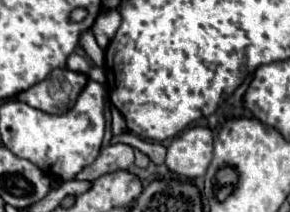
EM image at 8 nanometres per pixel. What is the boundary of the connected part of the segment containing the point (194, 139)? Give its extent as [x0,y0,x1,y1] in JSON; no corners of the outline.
[166,127,212,179]

